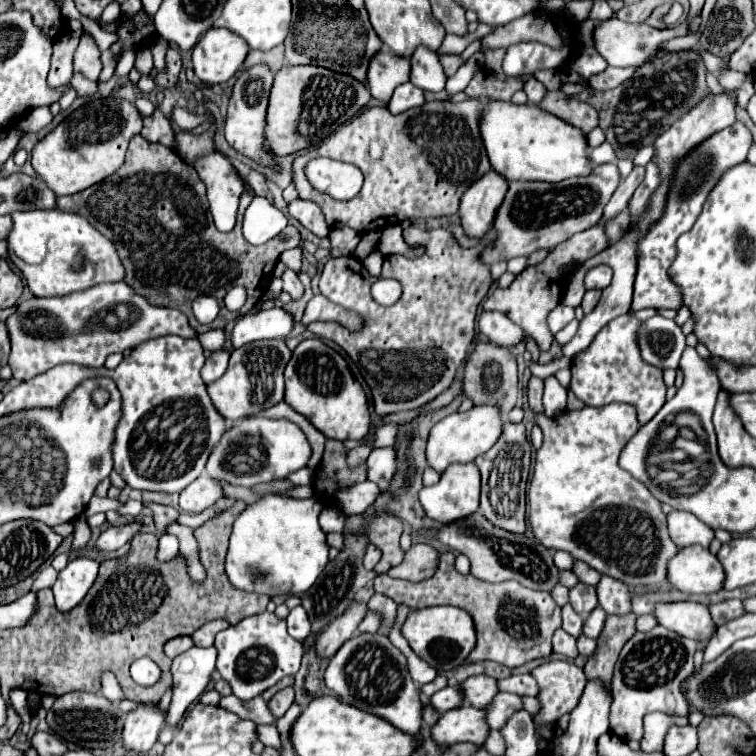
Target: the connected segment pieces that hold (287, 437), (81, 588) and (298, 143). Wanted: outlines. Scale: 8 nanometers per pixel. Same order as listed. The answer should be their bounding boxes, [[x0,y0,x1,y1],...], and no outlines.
[[206,417,312,487],[52,559,98,613],[264,65,370,155]]

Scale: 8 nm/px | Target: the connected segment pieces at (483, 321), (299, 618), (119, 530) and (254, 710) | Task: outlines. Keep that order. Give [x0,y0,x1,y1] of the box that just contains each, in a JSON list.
[[478,311,526,347],[288,605,310,641],[94,517,140,553],[220,695,274,725]]

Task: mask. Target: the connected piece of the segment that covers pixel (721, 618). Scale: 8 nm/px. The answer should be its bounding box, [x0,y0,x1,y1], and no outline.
[710,599,748,625]

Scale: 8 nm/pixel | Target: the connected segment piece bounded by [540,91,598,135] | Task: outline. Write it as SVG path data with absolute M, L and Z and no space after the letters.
M548 91L548 95L544 97L540 107L554 113L560 119L564 119L566 123L580 127L580 131L586 135L594 127L598 127L598 111L590 103L584 103L578 99L568 99L564 93Z

